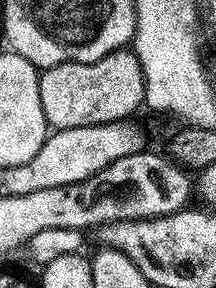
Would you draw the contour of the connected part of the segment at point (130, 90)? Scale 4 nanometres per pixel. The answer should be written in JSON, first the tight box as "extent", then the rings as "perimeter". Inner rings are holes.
{"extent":[39,49,143,131],"perimeter":[[[120,49],[92,63],[58,63],[39,76],[41,105],[48,128],[60,131],[98,123],[117,123],[131,117],[143,97],[143,66],[134,50]]]}

